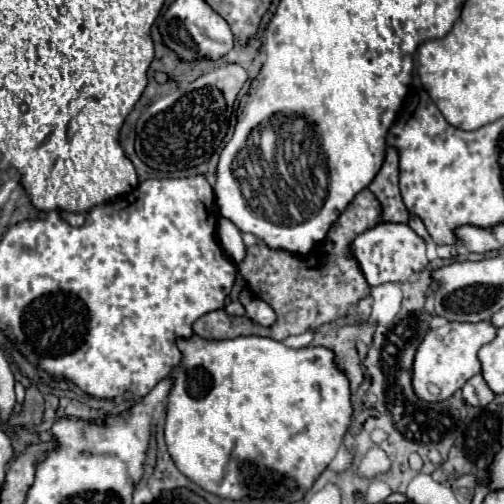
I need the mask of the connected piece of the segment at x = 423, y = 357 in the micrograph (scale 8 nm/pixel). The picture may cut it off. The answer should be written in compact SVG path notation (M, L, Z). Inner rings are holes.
M434 316L430 320L428 328L434 330L430 330L424 342L418 346L418 352L414 358L412 384L414 384L414 392L418 398L426 402L442 402L450 398L454 392L458 392L474 374L480 372L478 350L480 346L494 340L496 328L488 320L476 322L476 324L470 324L470 322L458 324L458 322L448 322L439 316ZM445 324L446 326L443 326ZM441 326L442 328L439 328Z

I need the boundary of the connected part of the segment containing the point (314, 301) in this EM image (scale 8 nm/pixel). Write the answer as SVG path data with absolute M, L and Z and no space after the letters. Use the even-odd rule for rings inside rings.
M364 188L354 196L348 208L332 224L326 238L312 248L306 256L298 256L280 248L270 248L262 242L246 248L246 258L238 264L240 276L244 276L250 292L266 300L276 312L276 322L268 328L254 324L246 316L228 316L224 308L218 312L206 312L206 316L194 322L194 332L206 340L226 340L238 336L266 336L272 340L284 340L292 334L306 330L318 330L322 324L334 322L348 314L348 308L358 304L370 294L370 286L358 268L358 260L352 254L352 240L374 228L382 220L382 206L376 196Z

